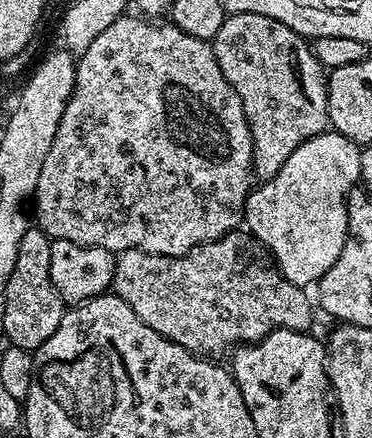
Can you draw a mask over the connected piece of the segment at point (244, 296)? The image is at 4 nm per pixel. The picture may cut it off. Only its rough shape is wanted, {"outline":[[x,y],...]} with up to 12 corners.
{"outline":[[244,229],[119,252],[111,290],[205,357],[308,331],[309,292]]}

